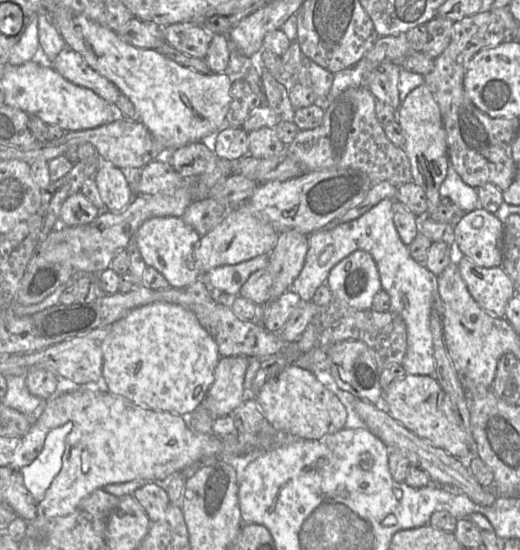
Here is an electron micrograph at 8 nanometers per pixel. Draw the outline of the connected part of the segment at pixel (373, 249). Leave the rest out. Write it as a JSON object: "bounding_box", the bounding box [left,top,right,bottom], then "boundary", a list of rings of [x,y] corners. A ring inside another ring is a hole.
{"bounding_box":[289,198,436,376],"boundary":[[[385,198],[355,220],[309,234],[303,268],[289,290],[297,293],[304,301],[312,301],[317,288],[326,282],[330,270],[338,262],[356,250],[367,251],[377,264],[382,289],[390,296],[389,310],[398,314],[407,328],[407,350],[402,361],[406,374],[434,376],[430,315],[435,301],[436,276],[424,264],[411,257],[409,247],[401,240],[393,222],[394,201]]]}

